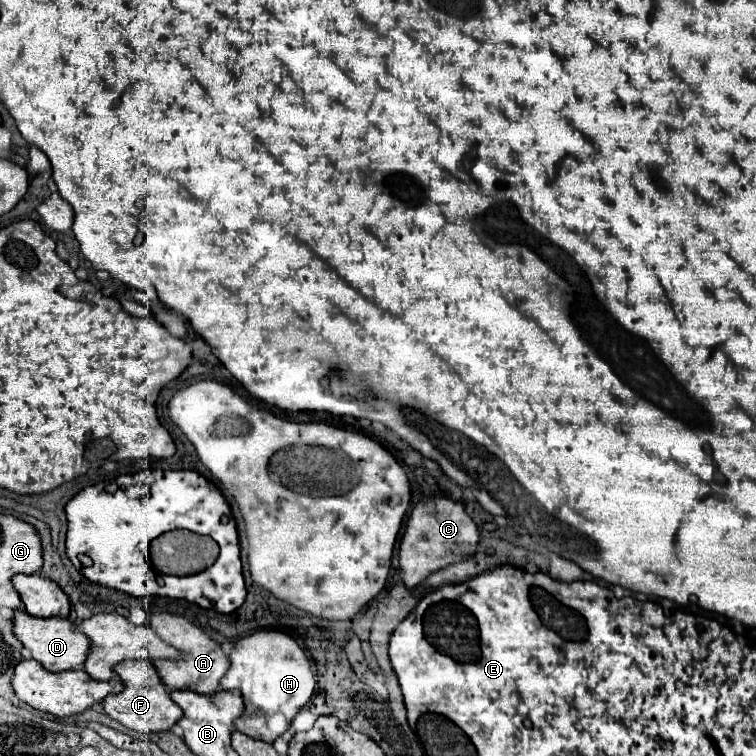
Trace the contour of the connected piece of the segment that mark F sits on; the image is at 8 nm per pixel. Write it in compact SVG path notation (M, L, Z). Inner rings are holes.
M137 660L137 662L117 664L115 672L123 680L125 690L103 702L105 714L109 714L113 720L121 722L125 728L135 730L139 734L171 730L181 720L181 716L183 716L181 708L171 700L167 686L159 678L159 674L157 674L157 670L151 662L141 662L139 664L139 660Z

